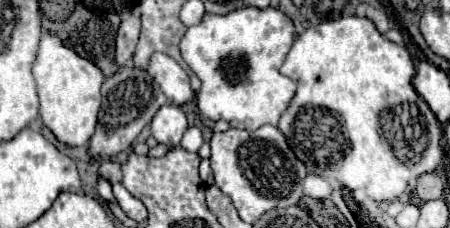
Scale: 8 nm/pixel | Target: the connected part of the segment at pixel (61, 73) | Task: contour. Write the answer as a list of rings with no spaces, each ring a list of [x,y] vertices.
[[[44,33],[38,49],[38,57],[34,63],[34,79],[38,87],[38,99],[40,99],[40,117],[44,125],[54,133],[54,137],[68,147],[82,147],[90,141],[98,111],[100,111],[100,87],[104,81],[102,71],[86,61],[80,59],[72,49],[64,47],[60,39],[54,35]]]

